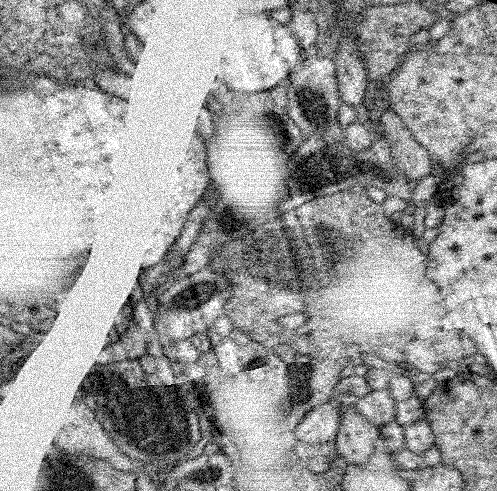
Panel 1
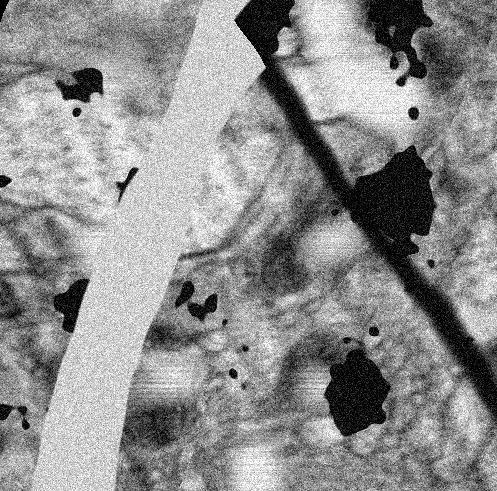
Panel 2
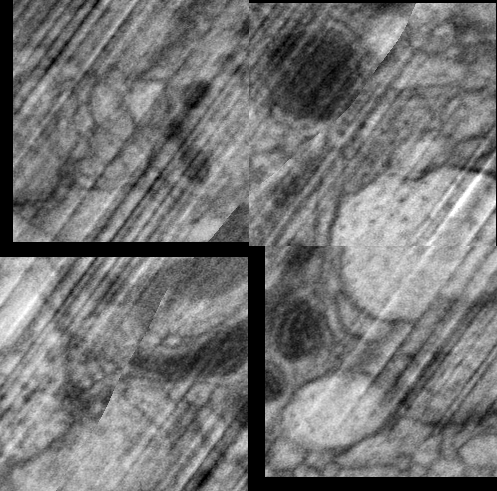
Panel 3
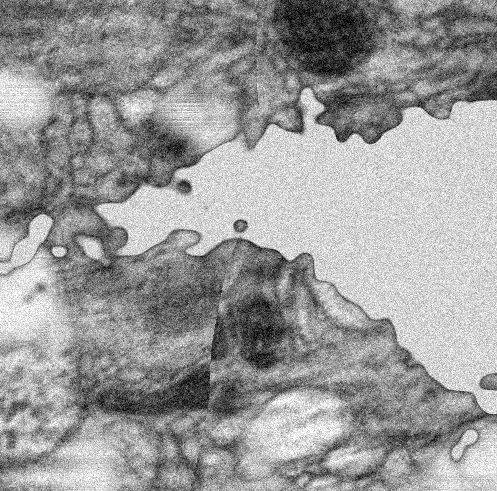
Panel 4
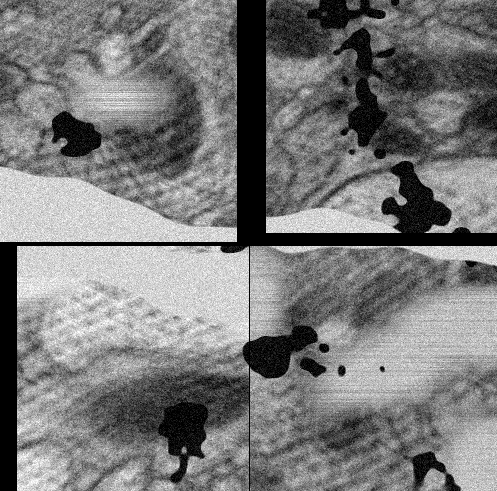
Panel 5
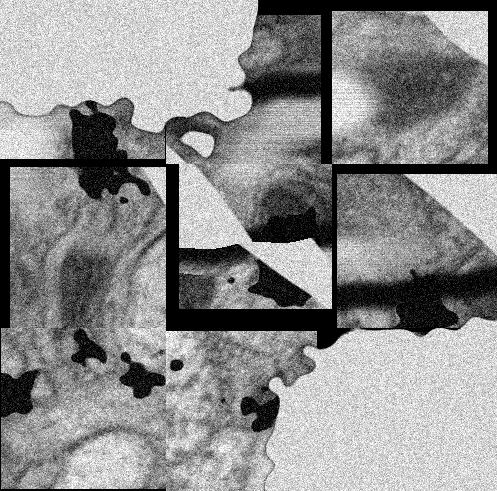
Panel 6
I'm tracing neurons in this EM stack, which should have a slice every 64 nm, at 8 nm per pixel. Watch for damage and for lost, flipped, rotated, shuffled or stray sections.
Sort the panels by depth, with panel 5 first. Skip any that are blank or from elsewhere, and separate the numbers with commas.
5, 6, 2, 4, 3, 1

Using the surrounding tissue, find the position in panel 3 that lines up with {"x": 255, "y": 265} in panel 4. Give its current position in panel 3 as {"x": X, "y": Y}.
{"x": 283, "y": 255}

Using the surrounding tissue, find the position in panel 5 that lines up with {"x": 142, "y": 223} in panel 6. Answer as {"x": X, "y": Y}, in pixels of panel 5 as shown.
{"x": 326, "y": 173}

